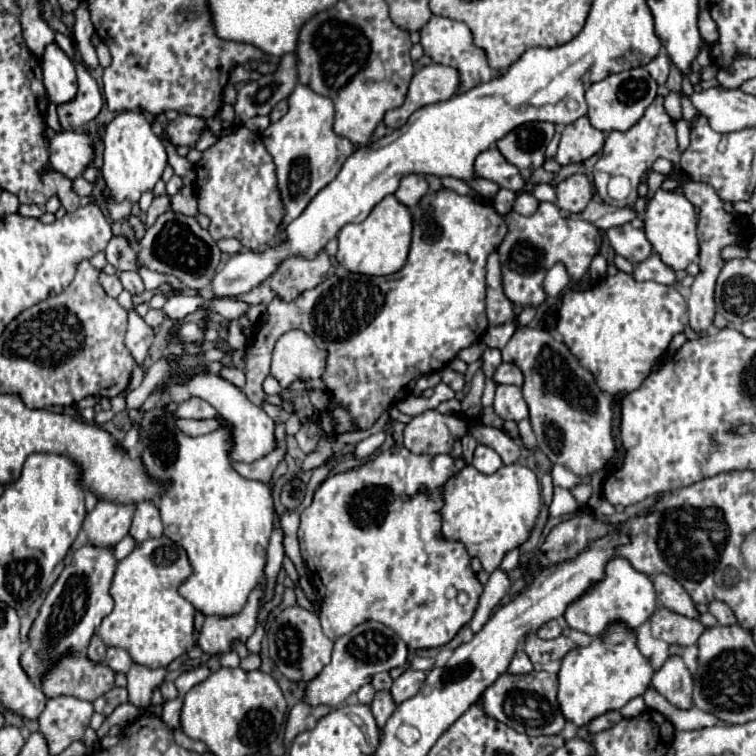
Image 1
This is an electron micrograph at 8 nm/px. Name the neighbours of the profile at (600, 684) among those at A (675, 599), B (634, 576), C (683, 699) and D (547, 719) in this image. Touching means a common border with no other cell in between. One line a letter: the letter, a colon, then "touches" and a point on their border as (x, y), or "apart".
A: apart
B: touches (615, 623)
C: touches (652, 677)
D: touches (558, 701)

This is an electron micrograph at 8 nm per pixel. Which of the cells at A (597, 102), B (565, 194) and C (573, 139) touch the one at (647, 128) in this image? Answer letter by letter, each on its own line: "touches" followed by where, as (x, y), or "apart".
A: touches (637, 120)
B: touches (592, 186)
C: touches (603, 144)

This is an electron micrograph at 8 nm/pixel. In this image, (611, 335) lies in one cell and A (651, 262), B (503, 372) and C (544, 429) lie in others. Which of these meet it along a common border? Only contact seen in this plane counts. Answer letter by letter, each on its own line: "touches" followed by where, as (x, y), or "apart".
A: touches (652, 280)
B: apart
C: touches (585, 368)

